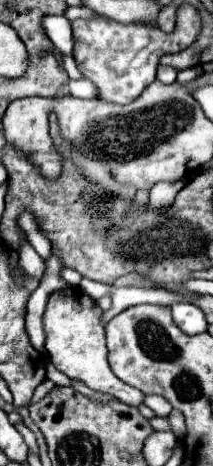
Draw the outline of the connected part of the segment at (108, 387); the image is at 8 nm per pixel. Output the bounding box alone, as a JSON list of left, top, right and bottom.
[42,288,144,406]

